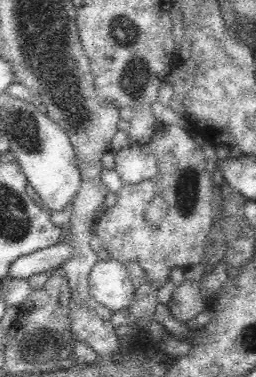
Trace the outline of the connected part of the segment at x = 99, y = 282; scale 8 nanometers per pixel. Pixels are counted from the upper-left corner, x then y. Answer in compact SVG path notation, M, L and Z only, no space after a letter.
M98 259L91 269L89 286L95 305L105 307L112 313L126 310L134 300L133 282L123 262L117 259Z

